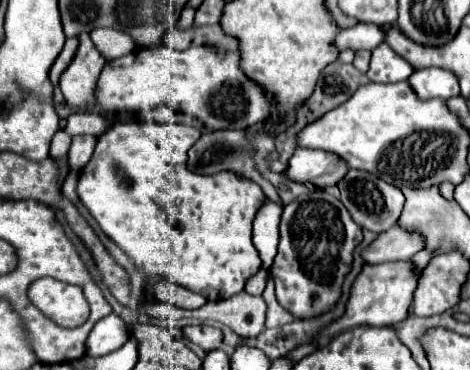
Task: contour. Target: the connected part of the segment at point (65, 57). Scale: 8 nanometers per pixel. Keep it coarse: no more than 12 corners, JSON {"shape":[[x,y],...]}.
{"shape":[[68,38],[50,70],[52,84],[72,62],[78,38]]}

